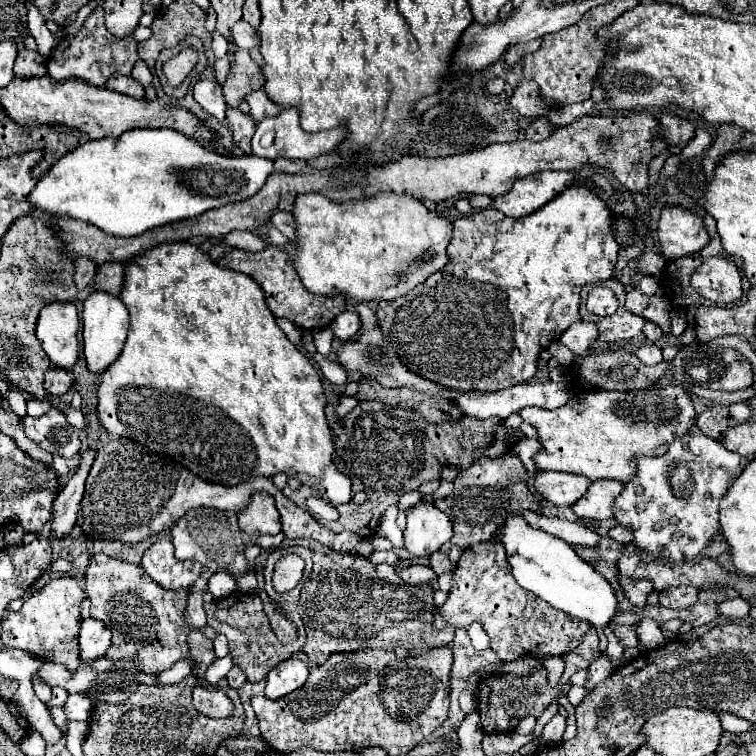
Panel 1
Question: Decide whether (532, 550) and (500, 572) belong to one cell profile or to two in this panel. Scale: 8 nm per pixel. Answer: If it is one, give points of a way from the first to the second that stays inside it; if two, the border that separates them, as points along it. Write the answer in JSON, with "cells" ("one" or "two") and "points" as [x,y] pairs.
{"cells":"two","points":[[498,541],[499,544],[504,546],[504,551],[506,552],[506,557],[508,558],[508,563],[516,583],[522,589],[525,589]]}

